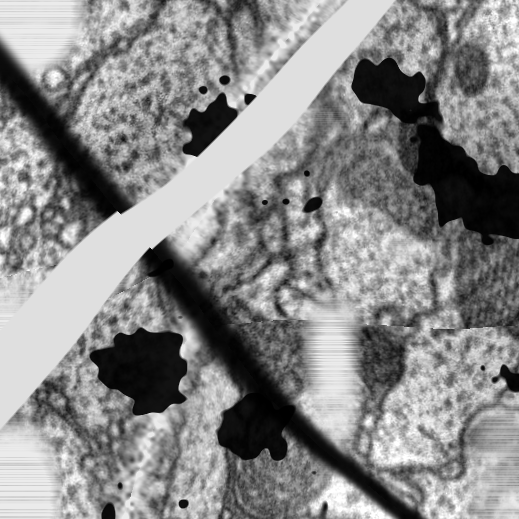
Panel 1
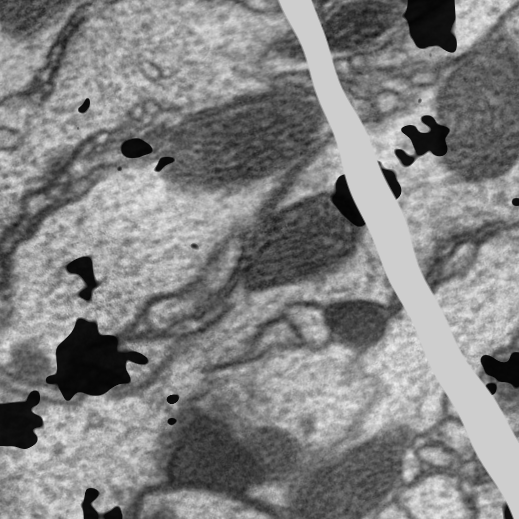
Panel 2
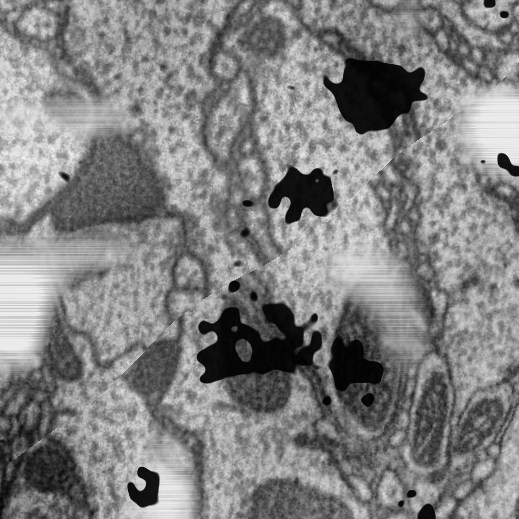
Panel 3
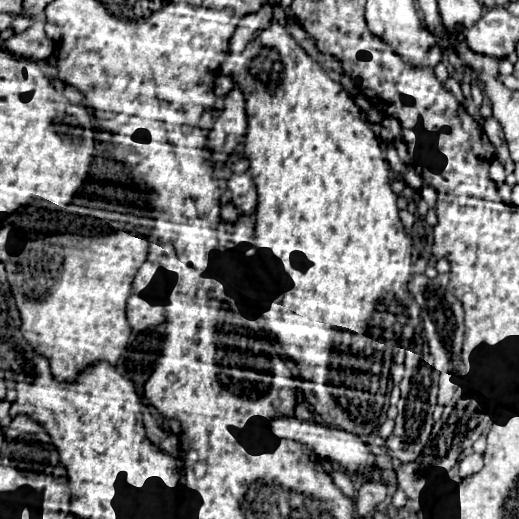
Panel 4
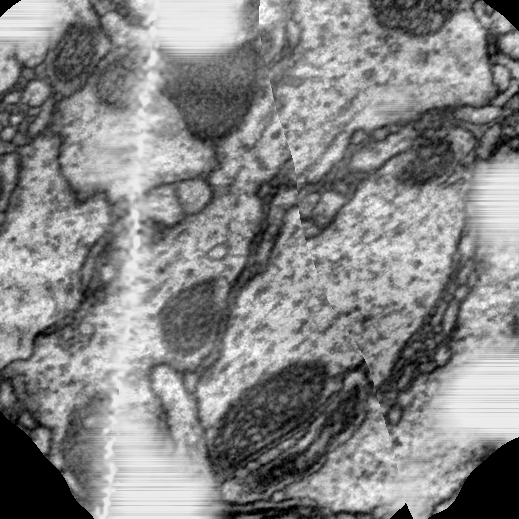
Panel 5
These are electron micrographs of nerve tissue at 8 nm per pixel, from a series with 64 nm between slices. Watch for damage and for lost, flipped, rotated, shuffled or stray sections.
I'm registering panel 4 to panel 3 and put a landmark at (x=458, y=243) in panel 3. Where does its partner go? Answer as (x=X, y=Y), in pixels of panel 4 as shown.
(x=476, y=252)

